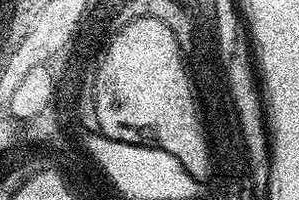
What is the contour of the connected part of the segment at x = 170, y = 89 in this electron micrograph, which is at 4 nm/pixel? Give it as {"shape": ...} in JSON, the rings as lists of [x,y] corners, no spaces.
{"shape":[[[144,17],[124,25],[109,40],[103,65],[95,81],[97,130],[121,143],[135,143],[141,147],[155,147],[180,161],[186,172],[199,181],[206,181],[206,143],[200,142],[198,123],[192,117],[188,80],[182,76],[182,55],[168,25],[152,17]]]}

